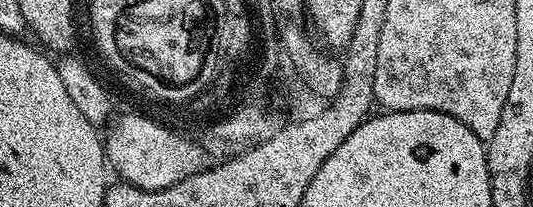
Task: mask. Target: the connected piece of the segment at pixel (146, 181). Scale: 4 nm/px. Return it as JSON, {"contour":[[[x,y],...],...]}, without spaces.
{"contour":[[[125,117],[115,127],[112,140],[103,143],[108,164],[118,173],[120,180],[134,185],[143,191],[163,191],[191,175],[199,164],[198,150],[185,144],[181,138],[173,137],[165,128],[159,129],[153,124],[135,117]]]}

